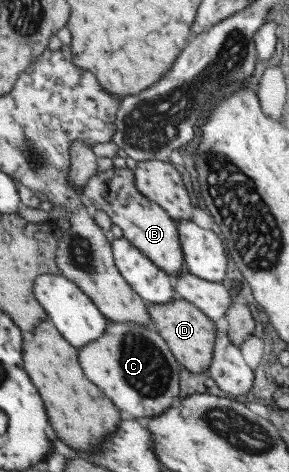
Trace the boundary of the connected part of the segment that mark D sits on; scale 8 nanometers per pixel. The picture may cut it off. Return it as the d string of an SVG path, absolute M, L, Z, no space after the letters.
M174 298L167 304L146 304L150 326L166 342L175 360L191 374L206 371L211 364L213 344L216 340L216 327L194 304L181 298Z

